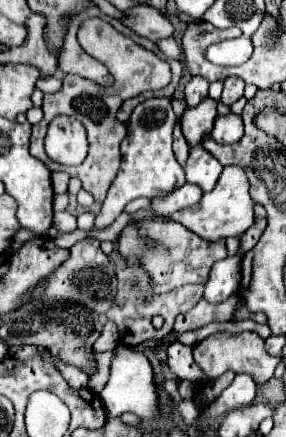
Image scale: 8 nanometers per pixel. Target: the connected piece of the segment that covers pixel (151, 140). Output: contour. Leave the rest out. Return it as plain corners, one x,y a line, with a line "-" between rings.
147,99
141,101
135,109
133,115
129,117
127,123
127,137
121,143
121,167
119,173
115,177
115,181
109,187
107,199
101,207
101,213
97,215
97,227
107,227
111,225
117,215
123,211
123,207
137,199
137,197
157,197
157,195
165,195
171,193
173,189
185,185
185,169
177,163
171,143
173,143
173,125
175,125
177,117
171,109
171,101
169,99

